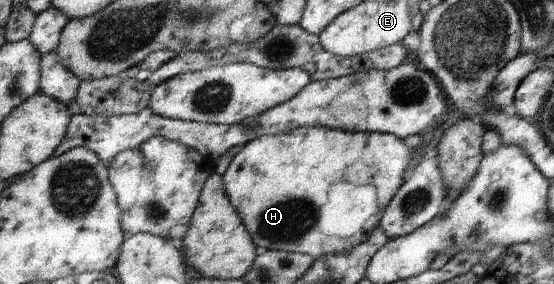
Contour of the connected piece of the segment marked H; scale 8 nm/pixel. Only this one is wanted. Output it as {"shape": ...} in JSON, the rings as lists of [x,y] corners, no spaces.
{"shape":[[[298,127],[288,133],[264,135],[243,145],[237,153],[222,179],[223,192],[230,199],[232,207],[240,215],[240,221],[250,233],[254,245],[259,250],[278,250],[281,252],[298,252],[318,258],[320,255],[346,253],[368,239],[372,231],[372,223],[366,225],[364,233],[358,231],[352,237],[328,237],[316,231],[314,223],[320,205],[326,201],[326,191],[334,183],[352,183],[352,185],[373,185],[378,195],[378,207],[384,210],[392,196],[400,189],[406,179],[404,171],[408,169],[408,161],[412,161],[412,144],[410,140],[398,139],[395,135],[383,133],[366,133],[342,131],[332,127]]]}

